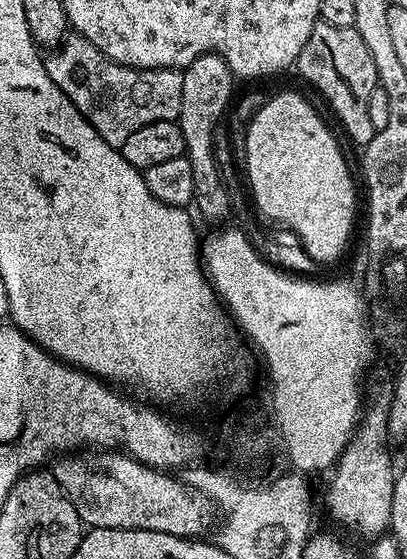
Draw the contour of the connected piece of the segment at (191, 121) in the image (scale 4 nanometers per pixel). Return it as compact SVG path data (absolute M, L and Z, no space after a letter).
M203 53L194 63L190 63L188 68L183 70L182 79L182 111L178 122L182 135L184 136L184 147L186 156L190 159L190 167L194 167L194 205L200 208L200 213L208 221L220 221L228 213L228 189L224 186L224 181L220 178L220 169L216 166L216 153L212 150L212 140L216 137L216 124L220 121L220 116L229 112L233 104L232 84L234 78L230 67L216 53Z

